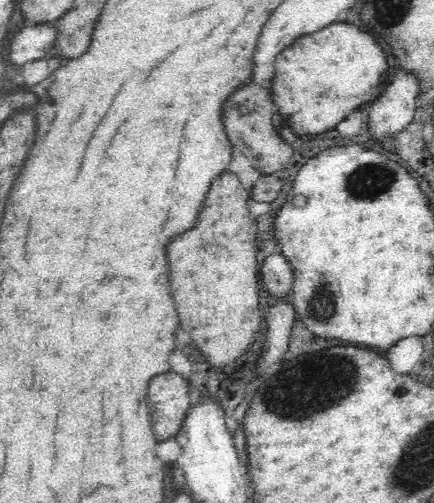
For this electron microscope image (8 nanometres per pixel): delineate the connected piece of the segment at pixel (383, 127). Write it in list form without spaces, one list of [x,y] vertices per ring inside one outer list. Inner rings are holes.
[[[398,69],[395,78],[371,103],[367,135],[372,141],[382,141],[384,137],[396,137],[414,121],[418,105],[418,82],[416,78]]]

